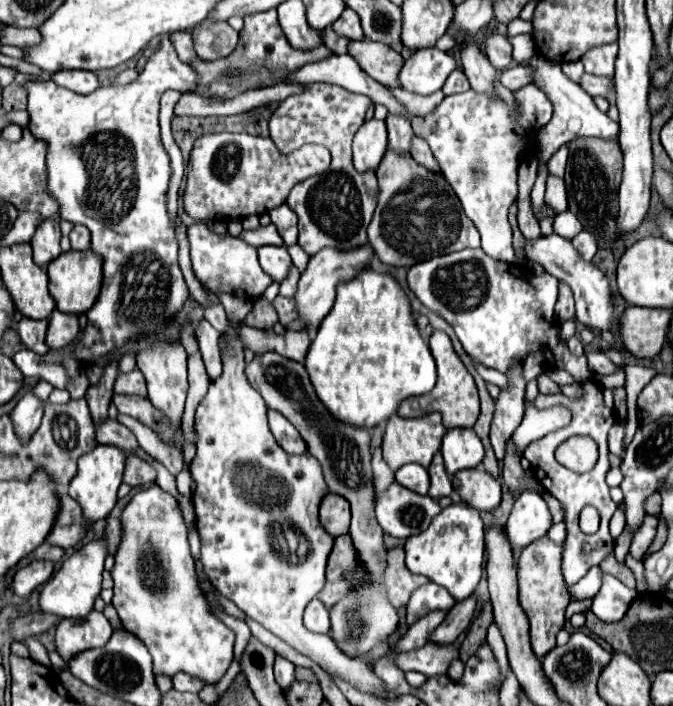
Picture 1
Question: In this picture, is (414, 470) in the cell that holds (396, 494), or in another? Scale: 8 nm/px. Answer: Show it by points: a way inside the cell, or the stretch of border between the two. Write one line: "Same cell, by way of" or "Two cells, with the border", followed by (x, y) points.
Two cells, with the border (394, 482), (403, 485), (404, 487), (406, 487), (406, 489), (411, 489), (414, 493), (419, 493), (420, 495), (428, 494)

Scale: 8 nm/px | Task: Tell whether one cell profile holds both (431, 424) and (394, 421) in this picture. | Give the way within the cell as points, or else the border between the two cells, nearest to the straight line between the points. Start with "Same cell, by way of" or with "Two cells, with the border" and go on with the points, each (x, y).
Same cell, by way of (411, 435)

